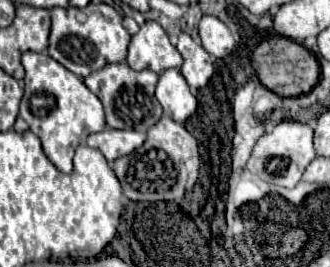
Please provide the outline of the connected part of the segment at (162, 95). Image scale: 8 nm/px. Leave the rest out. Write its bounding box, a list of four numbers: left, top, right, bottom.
[155,68,197,124]

